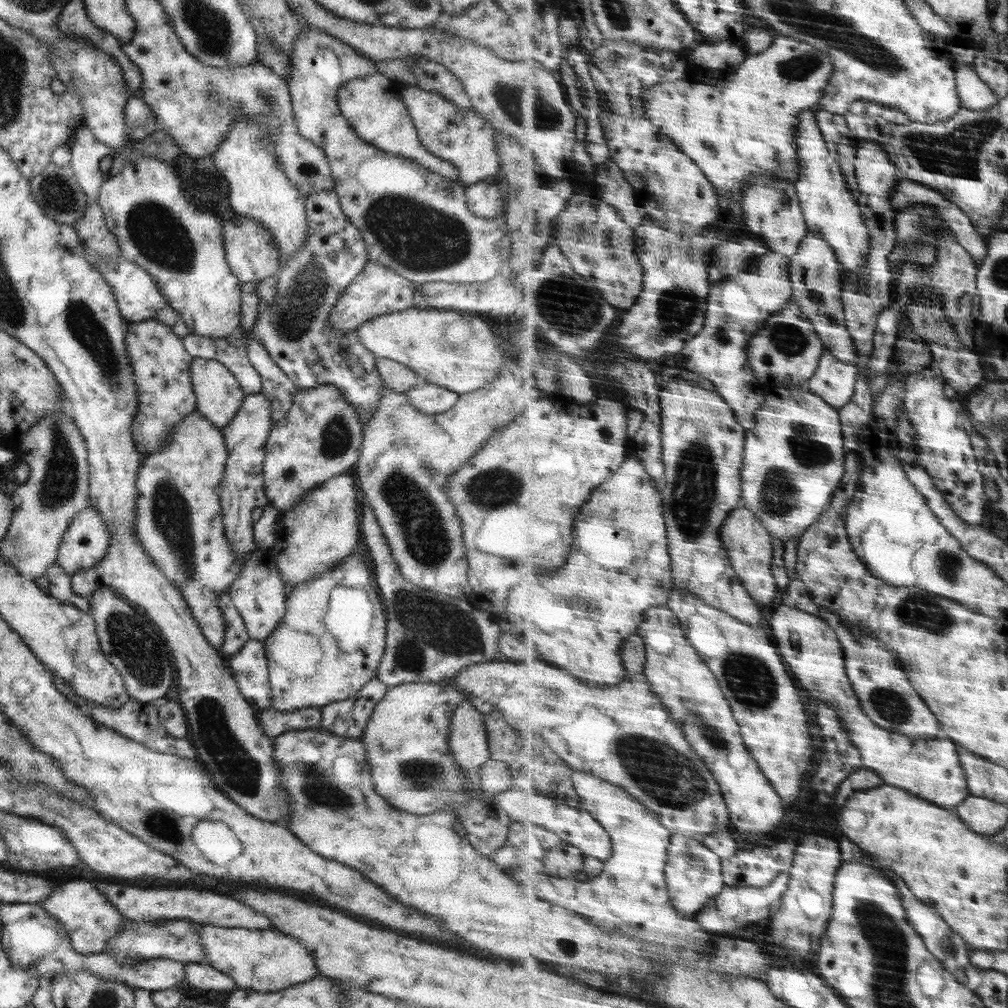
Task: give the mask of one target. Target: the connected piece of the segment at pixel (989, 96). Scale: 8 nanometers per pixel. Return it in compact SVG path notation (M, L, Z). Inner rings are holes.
M962 65L957 69L957 83L962 104L966 108L984 111L1002 101L998 93L982 79L978 69L972 65Z

